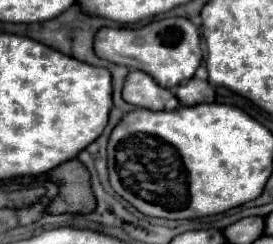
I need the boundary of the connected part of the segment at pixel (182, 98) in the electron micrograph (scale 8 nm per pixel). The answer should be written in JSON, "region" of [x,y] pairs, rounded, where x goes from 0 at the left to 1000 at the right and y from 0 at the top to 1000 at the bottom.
{"region":[[[700,320],[670,344],[656,344],[634,377],[670,434],[707,434],[707,426],[744,426],[744,418],[788,410],[788,361],[766,352],[758,328],[729,328],[729,320]]]}

